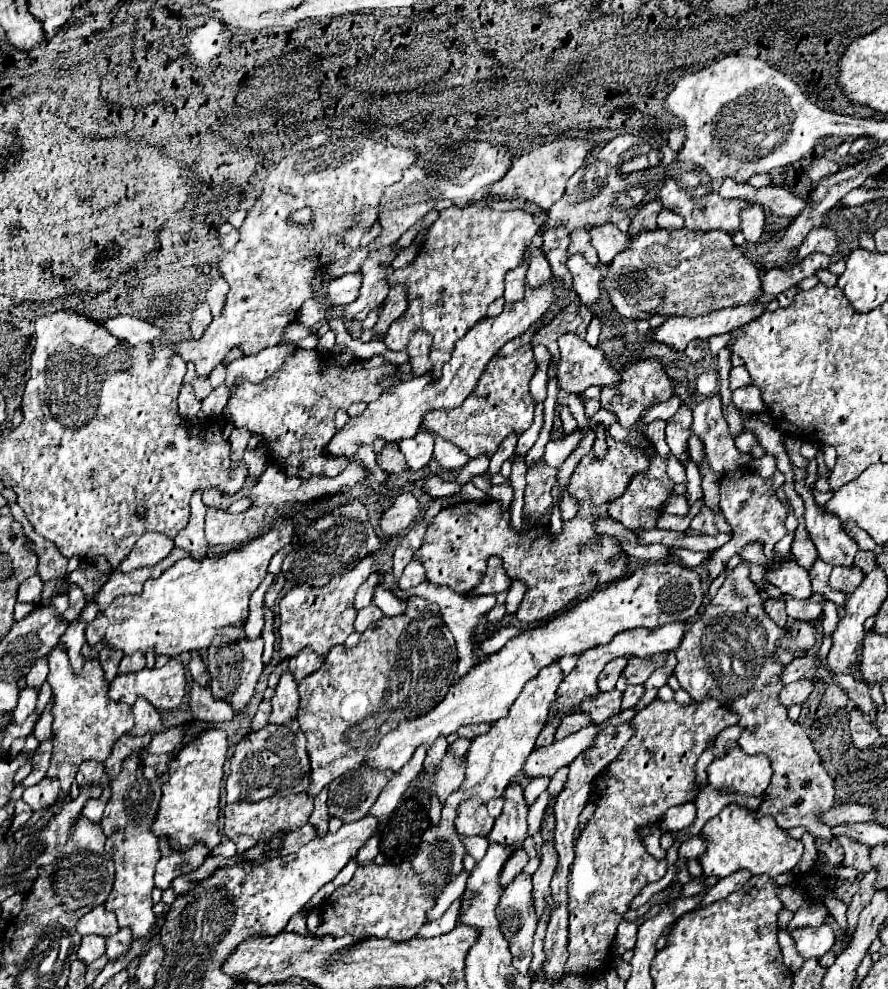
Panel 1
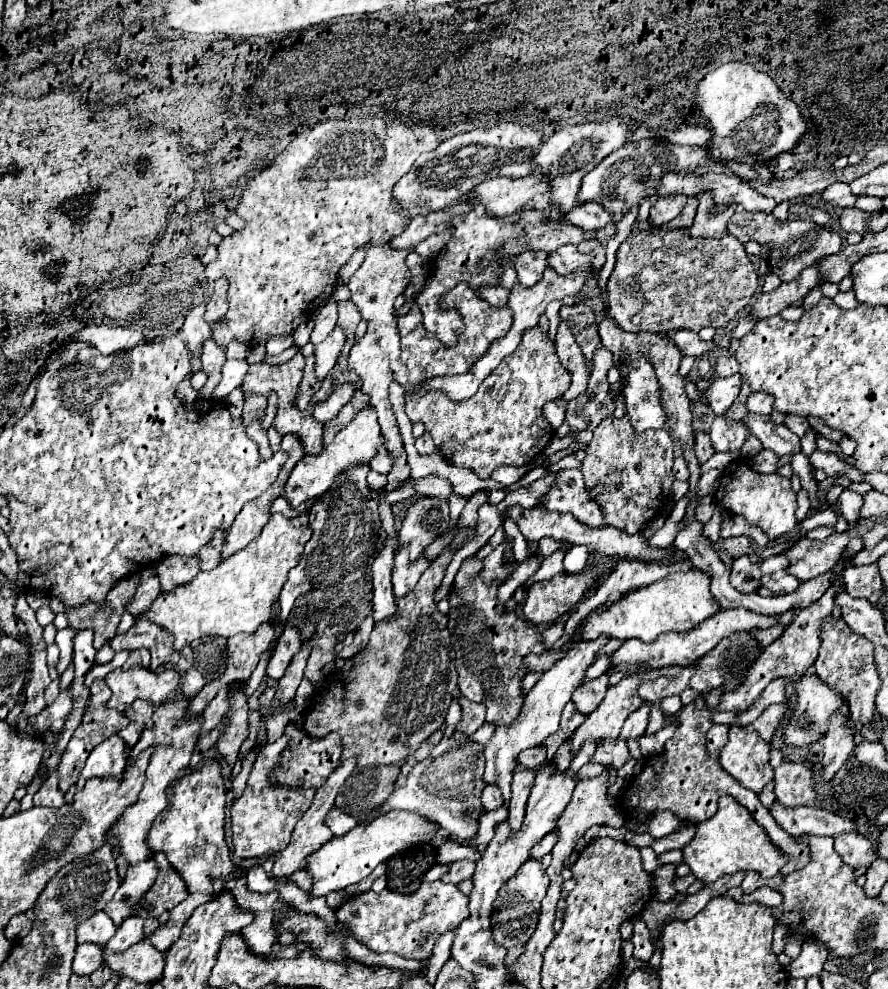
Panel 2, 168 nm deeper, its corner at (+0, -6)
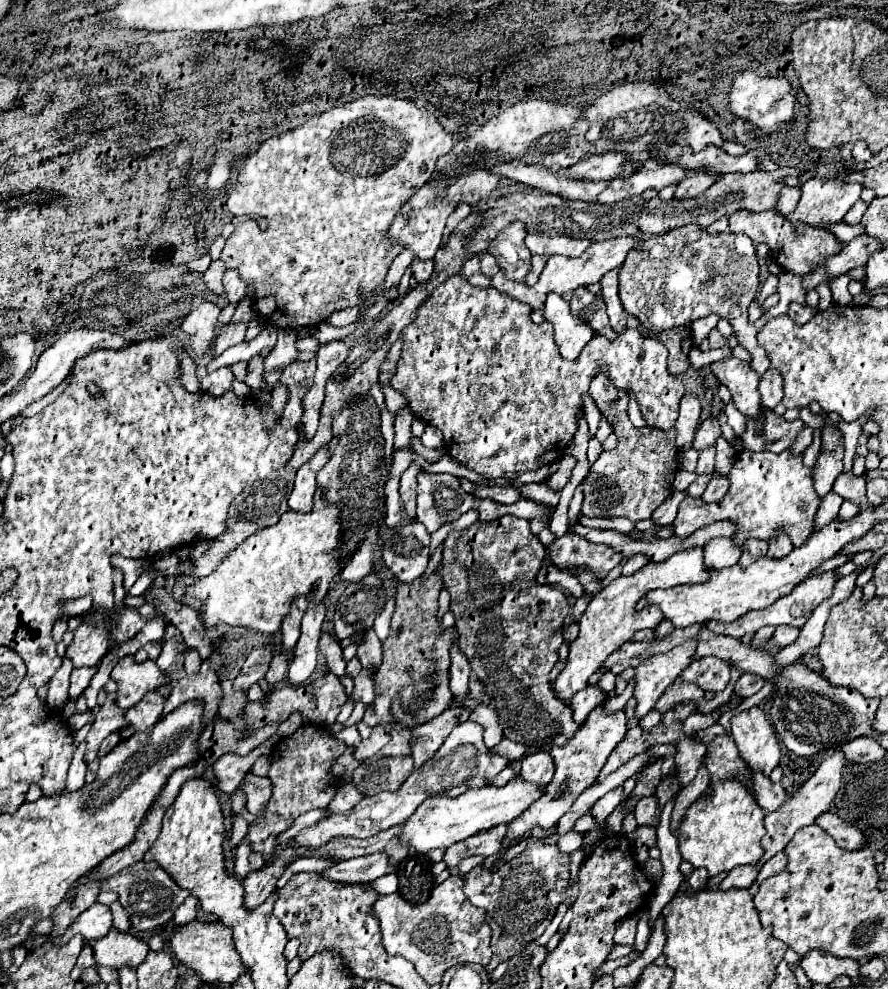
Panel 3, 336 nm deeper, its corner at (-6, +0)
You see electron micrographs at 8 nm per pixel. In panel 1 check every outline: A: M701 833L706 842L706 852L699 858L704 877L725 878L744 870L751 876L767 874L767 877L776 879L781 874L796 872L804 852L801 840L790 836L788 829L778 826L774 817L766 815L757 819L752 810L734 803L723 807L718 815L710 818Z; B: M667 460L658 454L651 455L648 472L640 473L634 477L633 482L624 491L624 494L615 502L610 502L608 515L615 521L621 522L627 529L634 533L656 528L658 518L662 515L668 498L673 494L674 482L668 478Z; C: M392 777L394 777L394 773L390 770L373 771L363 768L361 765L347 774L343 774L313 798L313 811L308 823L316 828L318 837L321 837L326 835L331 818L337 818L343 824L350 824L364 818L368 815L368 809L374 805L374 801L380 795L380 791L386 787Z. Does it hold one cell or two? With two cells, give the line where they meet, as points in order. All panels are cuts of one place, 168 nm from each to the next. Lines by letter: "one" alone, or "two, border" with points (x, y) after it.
A: one
B: one
C: two, border (327, 788), (326, 805), (327, 812), (331, 817)

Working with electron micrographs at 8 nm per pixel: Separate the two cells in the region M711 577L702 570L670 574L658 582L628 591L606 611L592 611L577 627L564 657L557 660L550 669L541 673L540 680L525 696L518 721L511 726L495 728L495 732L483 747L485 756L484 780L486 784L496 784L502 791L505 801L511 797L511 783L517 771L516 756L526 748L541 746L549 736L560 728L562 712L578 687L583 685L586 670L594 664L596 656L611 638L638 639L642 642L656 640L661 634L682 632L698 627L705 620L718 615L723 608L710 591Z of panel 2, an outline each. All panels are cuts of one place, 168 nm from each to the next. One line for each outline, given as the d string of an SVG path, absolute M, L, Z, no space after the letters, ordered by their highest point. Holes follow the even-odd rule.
M702 570L670 574L658 582L628 591L606 611L592 611L582 623L583 637L597 639L602 635L612 639L638 639L642 642L656 640L661 634L682 632L698 627L705 620L718 615L723 608L710 591L711 577Z
M579 626L575 630L575 635L570 641L568 651L564 657L557 660L550 669L541 673L540 680L534 684L525 696L524 707L522 707L518 721L511 726L495 728L495 732L488 743L483 747L485 756L484 780L486 784L496 784L502 791L505 801L511 797L511 783L514 771L517 771L516 756L526 748L541 746L549 736L554 735L560 728L562 712L569 702L571 696L578 687L583 685L586 670L594 664L596 656L608 642L611 637L602 635L597 639L587 640L583 637L583 627Z

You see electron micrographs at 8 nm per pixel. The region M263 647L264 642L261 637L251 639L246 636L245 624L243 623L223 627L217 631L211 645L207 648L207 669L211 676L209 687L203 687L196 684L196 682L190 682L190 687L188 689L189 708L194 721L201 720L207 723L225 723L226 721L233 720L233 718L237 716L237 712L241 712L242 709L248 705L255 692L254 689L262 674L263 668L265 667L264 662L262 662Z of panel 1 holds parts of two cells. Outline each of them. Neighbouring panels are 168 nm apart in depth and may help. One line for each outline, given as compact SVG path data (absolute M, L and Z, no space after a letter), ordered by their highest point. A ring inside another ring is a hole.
M243 623L223 627L217 631L211 645L207 648L207 669L211 676L209 688L213 698L224 699L238 713L248 705L265 667L262 662L263 647L264 642L261 637L251 639L246 636L245 624Z
M190 682L189 708L194 721L225 723L237 716L237 711L224 699L213 698L211 689Z

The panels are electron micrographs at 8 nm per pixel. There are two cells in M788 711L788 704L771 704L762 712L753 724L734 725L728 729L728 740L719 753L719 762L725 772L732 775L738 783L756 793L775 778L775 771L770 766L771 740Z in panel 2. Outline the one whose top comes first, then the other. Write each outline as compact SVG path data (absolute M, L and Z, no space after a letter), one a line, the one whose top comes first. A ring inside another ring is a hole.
M786 702L771 704L753 724L747 725L747 729L754 729L762 739L766 739L766 742L770 743L774 732L776 732L778 726L781 726L780 723L784 719L787 711L788 704Z
M730 726L728 740L719 753L719 762L738 783L759 793L775 778L775 771L770 766L770 749L771 744L754 729Z

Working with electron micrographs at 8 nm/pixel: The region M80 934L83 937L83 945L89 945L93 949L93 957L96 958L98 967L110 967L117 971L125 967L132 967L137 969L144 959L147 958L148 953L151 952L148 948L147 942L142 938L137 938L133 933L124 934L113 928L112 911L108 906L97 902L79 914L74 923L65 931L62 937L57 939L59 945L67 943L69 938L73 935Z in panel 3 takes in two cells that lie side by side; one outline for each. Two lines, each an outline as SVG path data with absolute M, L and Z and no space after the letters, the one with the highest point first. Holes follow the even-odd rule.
M97 902L79 914L74 923L57 939L59 945L67 943L73 935L80 934L83 939L104 938L113 928L112 911L108 906Z
M114 928L104 938L83 939L83 945L93 949L98 967L110 967L117 971L125 967L137 969L151 952L146 943L133 933L120 933Z

